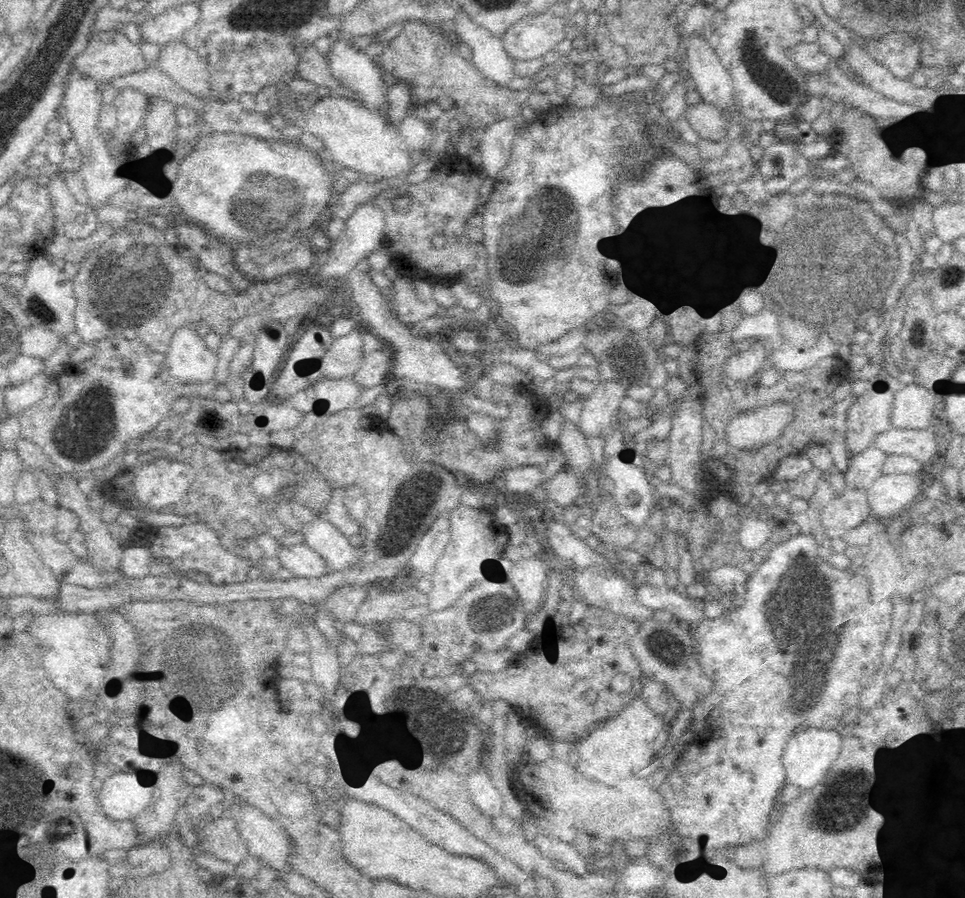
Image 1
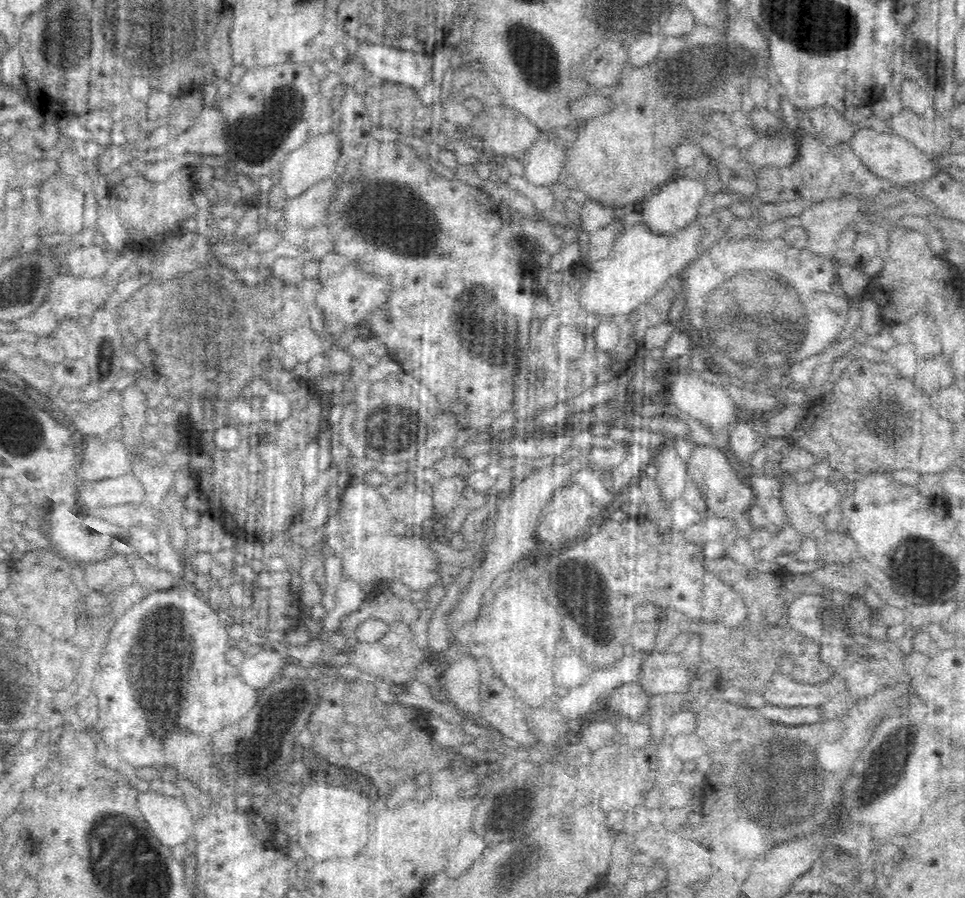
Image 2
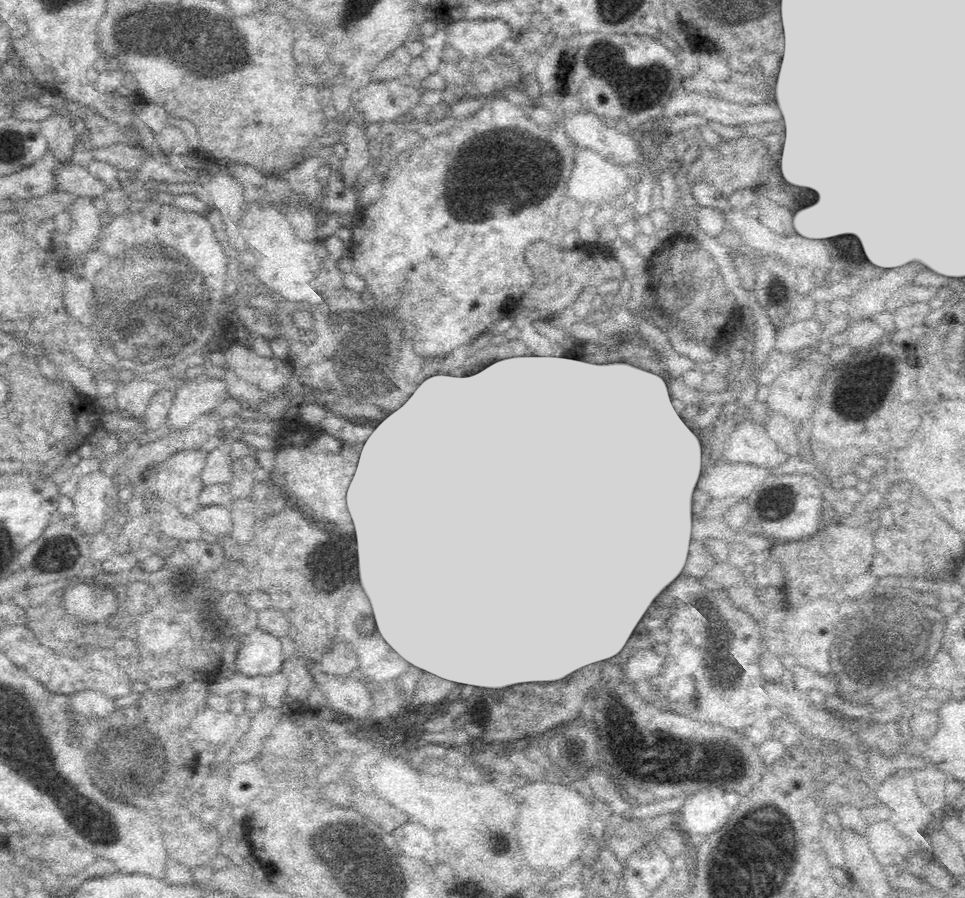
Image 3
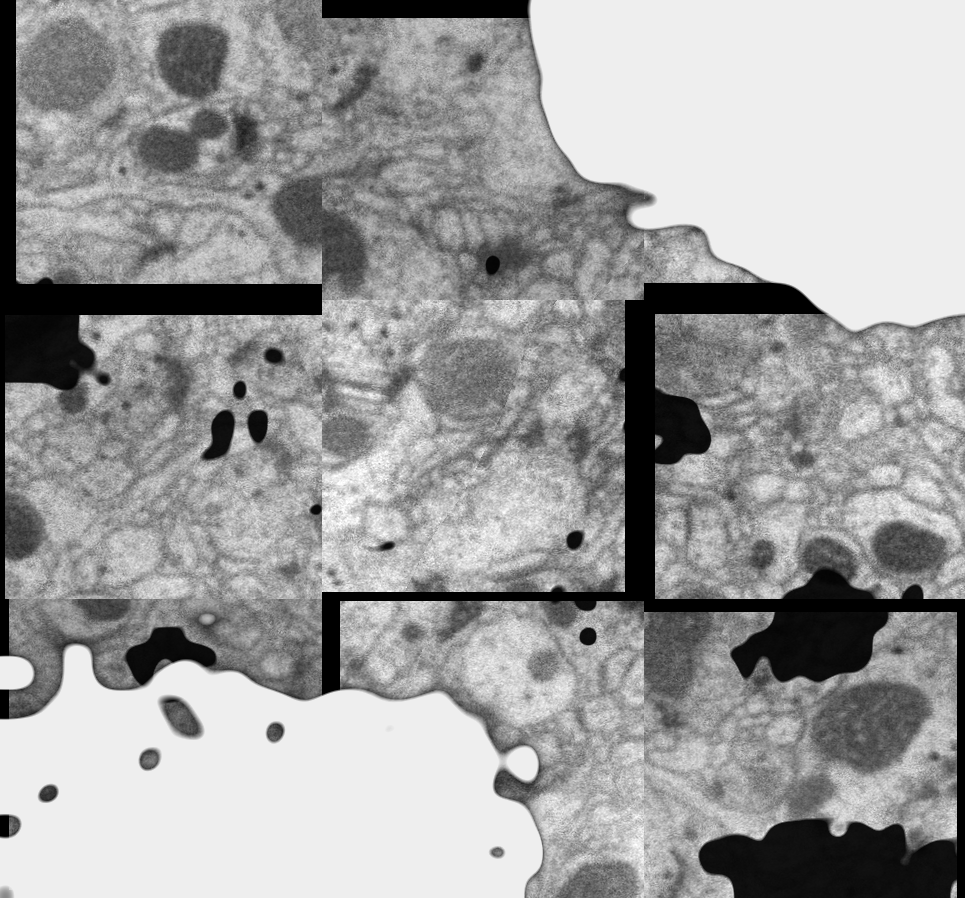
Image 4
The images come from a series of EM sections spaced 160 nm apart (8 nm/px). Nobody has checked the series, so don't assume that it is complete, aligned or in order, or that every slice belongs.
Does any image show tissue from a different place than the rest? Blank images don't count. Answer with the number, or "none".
none

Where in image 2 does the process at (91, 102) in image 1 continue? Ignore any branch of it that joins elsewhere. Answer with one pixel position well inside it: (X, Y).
(923, 334)

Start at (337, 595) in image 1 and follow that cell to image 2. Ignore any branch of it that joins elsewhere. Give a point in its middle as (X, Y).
(629, 700)

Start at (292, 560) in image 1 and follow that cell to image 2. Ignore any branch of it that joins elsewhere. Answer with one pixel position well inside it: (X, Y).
(660, 675)

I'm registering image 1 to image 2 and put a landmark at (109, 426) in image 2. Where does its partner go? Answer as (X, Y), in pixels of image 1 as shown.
(903, 374)

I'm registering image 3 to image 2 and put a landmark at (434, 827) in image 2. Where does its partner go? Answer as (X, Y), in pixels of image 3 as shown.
(452, 823)

